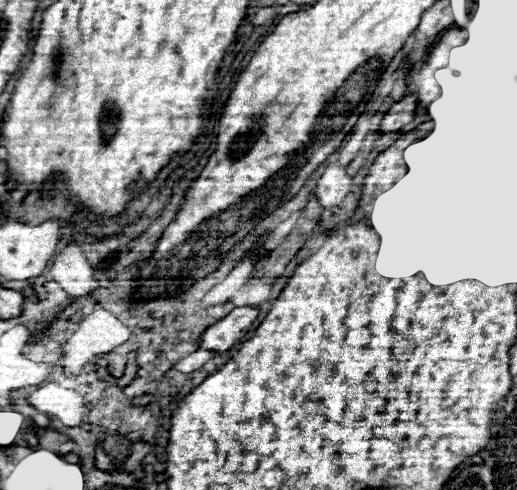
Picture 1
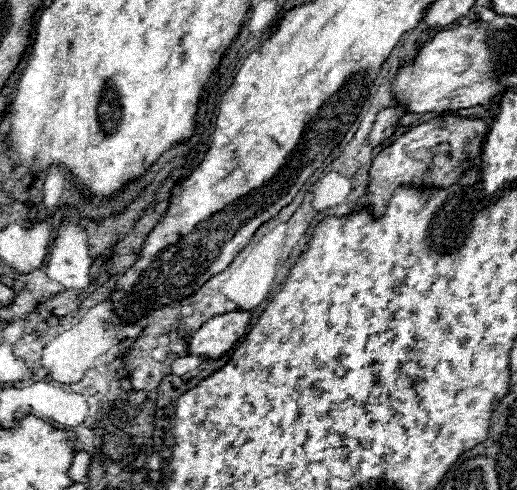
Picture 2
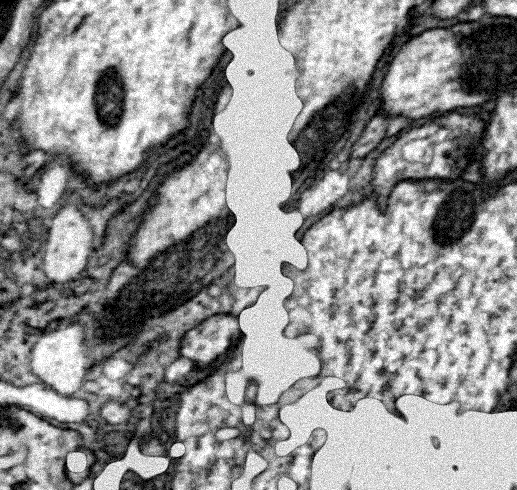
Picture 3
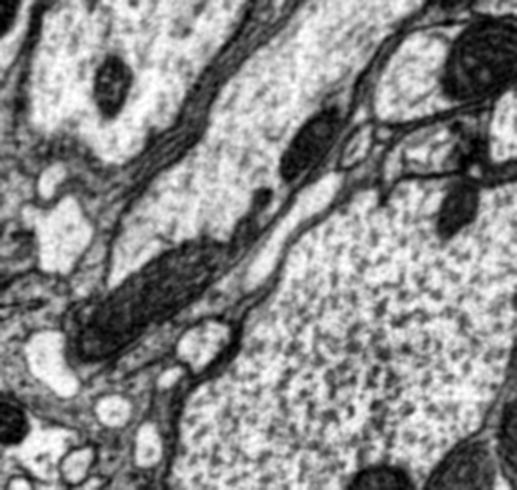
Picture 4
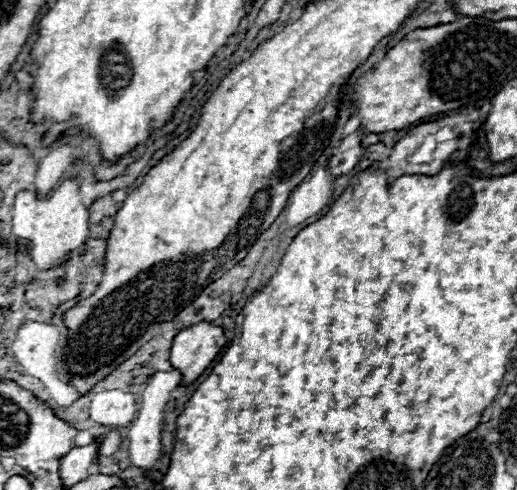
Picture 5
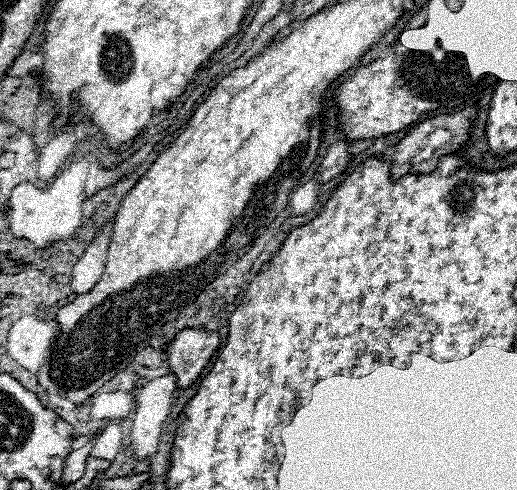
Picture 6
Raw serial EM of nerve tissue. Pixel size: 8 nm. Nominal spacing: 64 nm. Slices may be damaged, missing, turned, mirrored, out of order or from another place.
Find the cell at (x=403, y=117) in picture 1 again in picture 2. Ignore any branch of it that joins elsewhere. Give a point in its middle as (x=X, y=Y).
(x=385, y=124)

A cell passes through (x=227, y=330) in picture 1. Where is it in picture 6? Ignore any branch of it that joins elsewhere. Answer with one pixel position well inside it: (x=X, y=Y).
(x=191, y=353)

